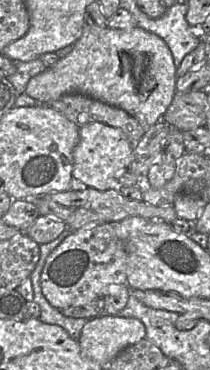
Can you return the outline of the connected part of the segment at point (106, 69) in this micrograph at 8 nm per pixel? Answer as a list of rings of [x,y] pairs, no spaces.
[[[85,26],[72,51],[45,71],[32,77],[25,93],[38,103],[48,103],[70,93],[80,93],[106,104],[119,107],[133,116],[147,132],[161,121],[176,93],[176,67],[172,53],[159,36],[142,28],[130,30],[92,29]]]

